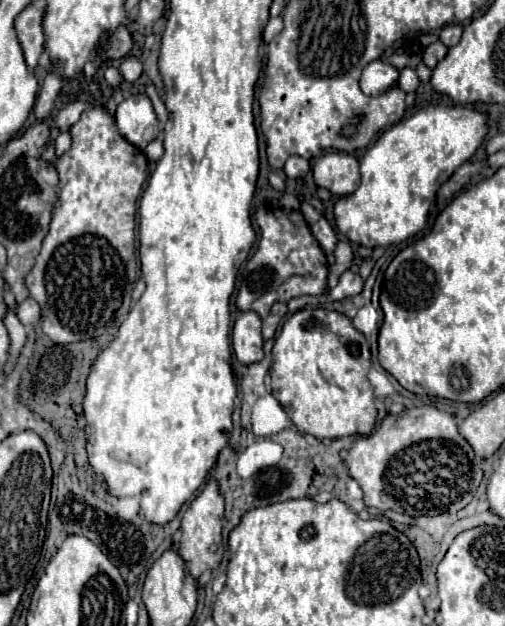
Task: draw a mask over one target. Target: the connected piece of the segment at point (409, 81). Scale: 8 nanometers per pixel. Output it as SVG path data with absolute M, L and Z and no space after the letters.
M402 68L400 70L400 78L398 78L398 86L404 90L404 92L414 92L418 88L420 80L416 76L416 72L412 68Z

